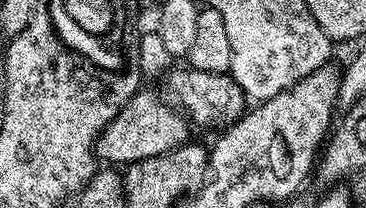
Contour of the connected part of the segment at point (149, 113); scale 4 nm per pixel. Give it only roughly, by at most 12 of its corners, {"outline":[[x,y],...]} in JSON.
{"outline":[[146,91],[95,140],[126,167],[188,144],[188,118]]}

